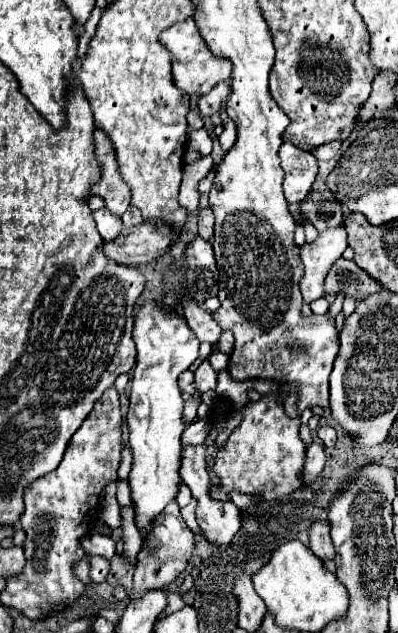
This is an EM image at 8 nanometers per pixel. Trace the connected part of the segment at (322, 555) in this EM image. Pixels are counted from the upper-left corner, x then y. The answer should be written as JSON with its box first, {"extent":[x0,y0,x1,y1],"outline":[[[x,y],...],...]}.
{"extent":[309,521,335,561],"outline":[[[323,521],[321,525],[311,525],[309,547],[323,561],[329,561],[335,557],[335,549],[333,549],[333,543],[329,537],[329,523],[327,521]]]}

